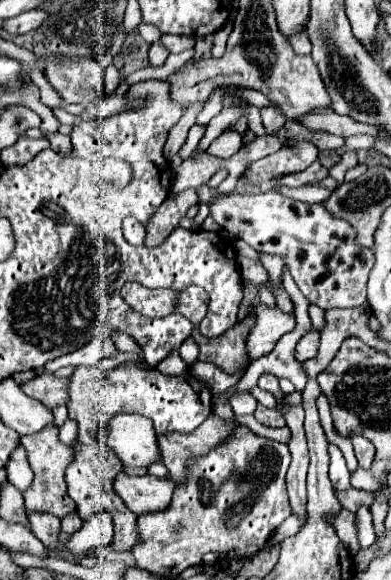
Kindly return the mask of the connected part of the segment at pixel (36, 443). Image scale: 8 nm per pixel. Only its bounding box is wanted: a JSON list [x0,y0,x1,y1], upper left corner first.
[20,427,76,519]

